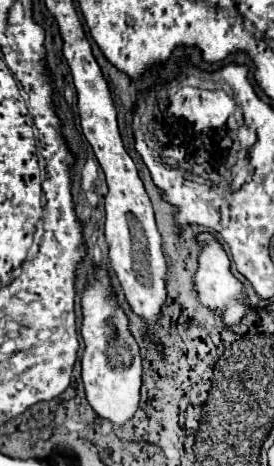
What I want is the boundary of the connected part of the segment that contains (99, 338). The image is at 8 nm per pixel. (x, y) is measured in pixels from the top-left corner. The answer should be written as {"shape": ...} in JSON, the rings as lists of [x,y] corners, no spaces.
{"shape":[[[101,268],[91,286],[83,292],[83,326],[81,336],[85,342],[83,350],[83,386],[87,400],[97,416],[111,420],[117,426],[129,422],[139,408],[141,390],[141,356],[135,338],[129,332],[129,320],[117,306],[107,272]]]}

